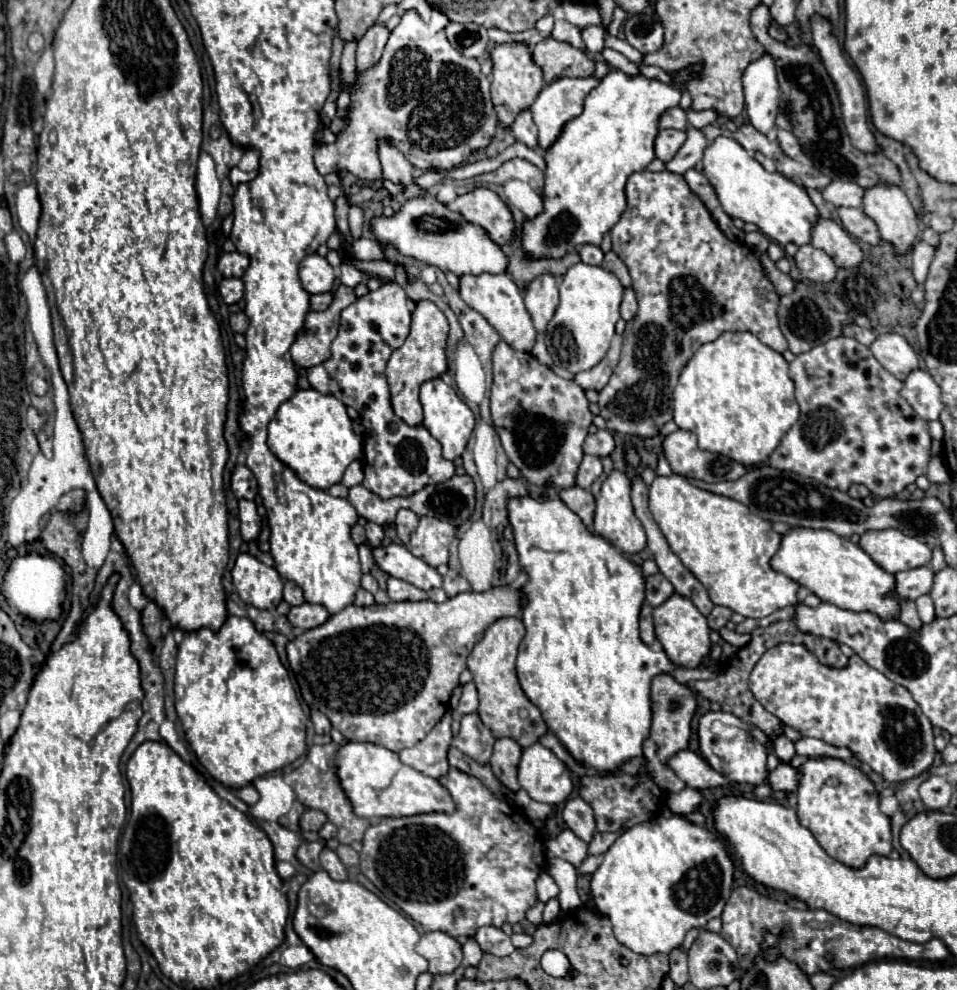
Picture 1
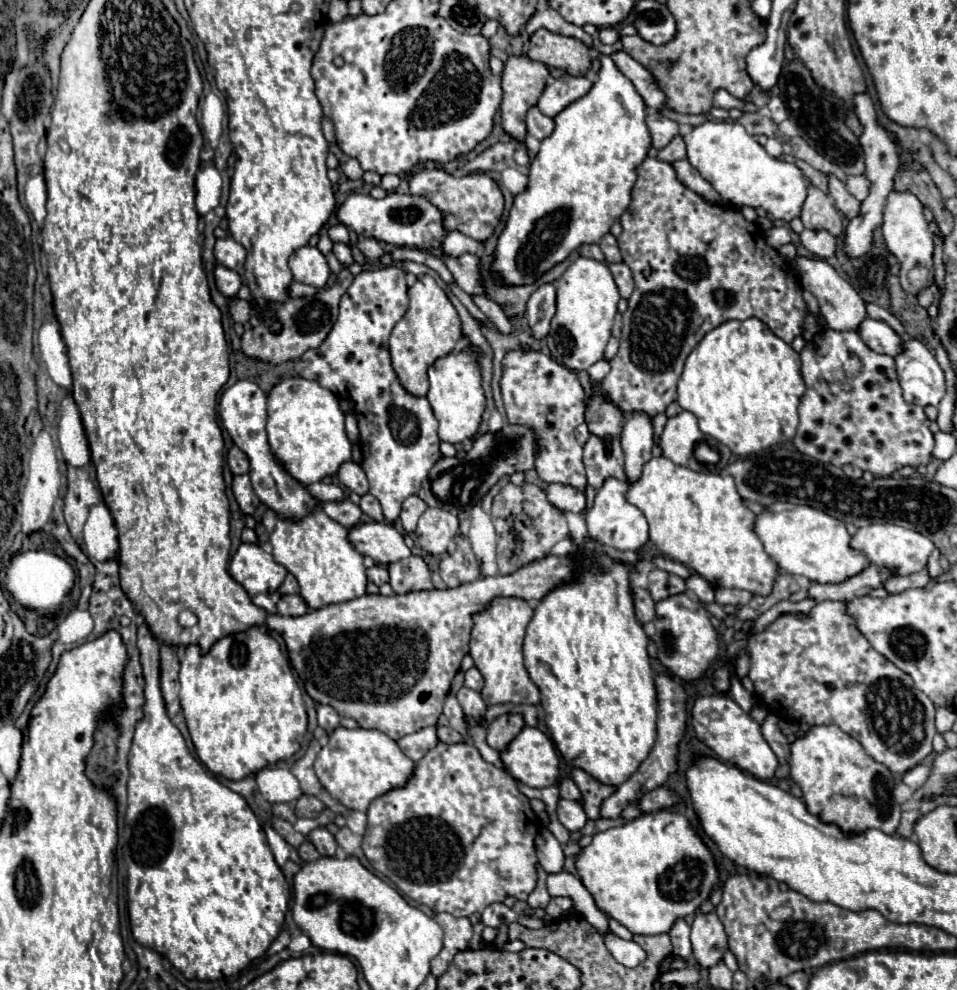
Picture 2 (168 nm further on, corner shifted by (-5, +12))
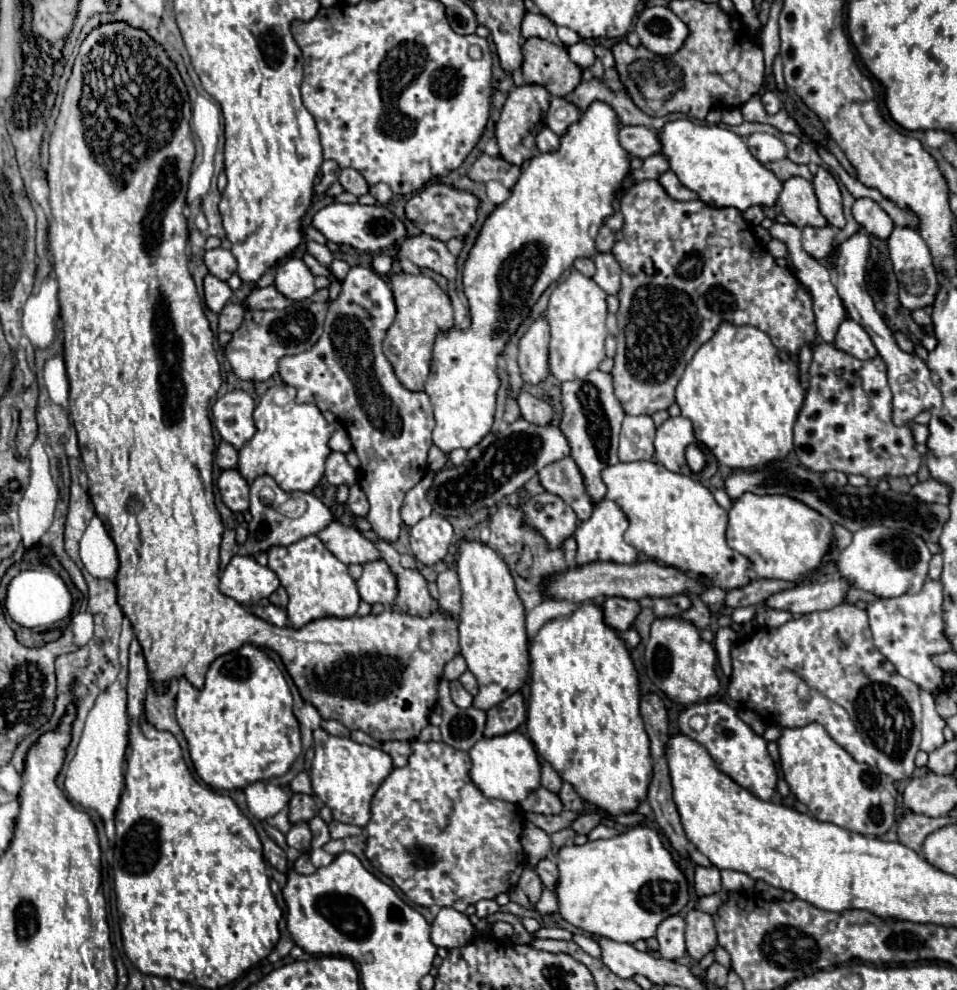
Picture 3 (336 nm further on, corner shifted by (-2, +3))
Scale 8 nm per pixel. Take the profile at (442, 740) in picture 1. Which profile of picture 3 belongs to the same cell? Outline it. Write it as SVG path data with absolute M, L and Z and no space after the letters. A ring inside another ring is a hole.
M387 741L381 745L381 749L385 753L389 753L389 757L393 759L395 767L405 767L407 765L407 757L411 755L411 749L407 743L403 741Z

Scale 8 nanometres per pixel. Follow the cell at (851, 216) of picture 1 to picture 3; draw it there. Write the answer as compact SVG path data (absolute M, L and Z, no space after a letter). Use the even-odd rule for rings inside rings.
M819 167L813 177L813 187L815 187L819 211L823 213L827 223L837 229L845 227L845 215L843 215L843 207L841 207L841 191L839 191L835 177L827 169Z

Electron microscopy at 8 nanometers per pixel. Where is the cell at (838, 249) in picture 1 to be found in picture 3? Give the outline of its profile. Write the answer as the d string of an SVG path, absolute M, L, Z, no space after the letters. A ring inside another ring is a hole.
M789 177L783 181L781 197L777 201L781 205L781 213L799 229L813 225L825 227L827 219L821 215L817 207L817 197L811 181L803 177Z

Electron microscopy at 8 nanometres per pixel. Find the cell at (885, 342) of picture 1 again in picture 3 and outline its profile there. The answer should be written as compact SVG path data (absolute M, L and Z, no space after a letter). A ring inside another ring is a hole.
M849 317L839 325L839 331L835 335L833 345L839 351L849 353L857 359L873 359L877 355L877 349L873 345L871 337L867 335L867 331L859 323L851 321Z

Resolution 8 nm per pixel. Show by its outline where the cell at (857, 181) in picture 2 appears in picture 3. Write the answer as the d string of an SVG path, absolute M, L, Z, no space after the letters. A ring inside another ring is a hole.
M857 199L853 205L853 217L865 231L873 233L875 237L879 237L883 241L895 229L893 219L873 199Z

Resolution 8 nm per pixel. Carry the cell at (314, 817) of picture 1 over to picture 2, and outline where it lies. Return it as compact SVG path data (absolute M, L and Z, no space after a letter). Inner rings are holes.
M300 796L298 804L296 804L296 816L298 818L318 818L318 814L324 810L326 806L316 798L316 796Z

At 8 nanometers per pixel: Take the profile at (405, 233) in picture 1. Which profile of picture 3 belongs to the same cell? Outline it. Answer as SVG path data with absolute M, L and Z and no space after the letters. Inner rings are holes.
M331 203L323 209L319 209L313 219L311 219L313 227L317 231L321 231L325 235L327 241L333 243L345 243L351 245L359 251L381 251L387 249L391 245L395 245L397 241L401 241L407 233L405 233L405 225L383 205L343 205L343 203Z

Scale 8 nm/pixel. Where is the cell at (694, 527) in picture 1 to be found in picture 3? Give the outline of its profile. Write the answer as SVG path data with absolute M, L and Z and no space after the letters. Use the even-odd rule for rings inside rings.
M619 461L617 465L605 467L601 471L601 479L607 487L605 499L615 501L625 513L629 521L627 541L637 551L695 577L703 575L711 585L725 591L749 583L745 571L751 569L751 563L727 545L727 511L715 503L707 487L653 461Z

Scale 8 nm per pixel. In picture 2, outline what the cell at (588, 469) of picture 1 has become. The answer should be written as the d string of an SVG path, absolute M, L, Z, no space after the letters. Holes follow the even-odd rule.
M596 394L590 398L588 408L586 408L586 424L592 434L590 440L584 444L584 466L586 466L588 484L594 488L600 488L604 484L604 480L608 480L610 476L626 480L624 456L622 456L622 448L620 448L620 430L624 426L622 412L614 404L608 404L600 394Z

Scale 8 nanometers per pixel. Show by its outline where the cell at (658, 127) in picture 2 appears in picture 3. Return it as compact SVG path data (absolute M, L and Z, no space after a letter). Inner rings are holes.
M623 125L619 129L619 143L621 147L629 153L631 159L647 159L655 153L659 153L661 145L657 139L657 133L647 127L637 127L637 125Z

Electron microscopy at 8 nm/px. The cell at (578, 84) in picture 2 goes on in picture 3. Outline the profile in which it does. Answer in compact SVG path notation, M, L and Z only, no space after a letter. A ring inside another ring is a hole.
M553 97L551 99L551 107L547 111L547 127L557 133L559 137L563 137L569 129L569 125L577 123L581 117L579 109L569 101L569 99L563 99L563 97Z

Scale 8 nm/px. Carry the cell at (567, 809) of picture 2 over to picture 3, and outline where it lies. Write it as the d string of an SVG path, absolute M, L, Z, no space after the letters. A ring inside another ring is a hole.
M537 787L523 803L521 803L523 811L533 811L533 813L545 813L545 815L553 815L553 813L561 813L561 801L555 793L549 793L549 789L545 787Z

